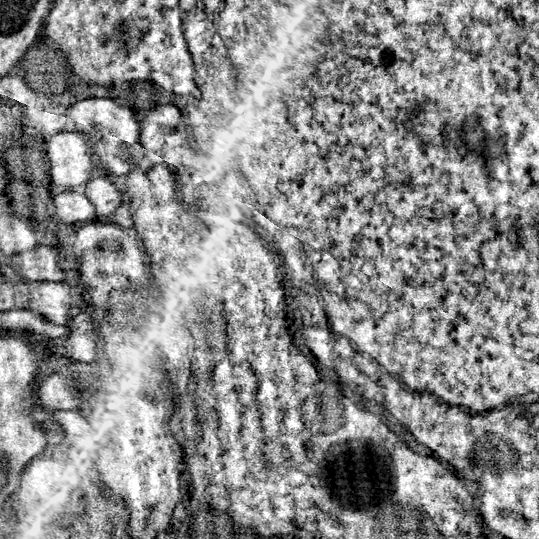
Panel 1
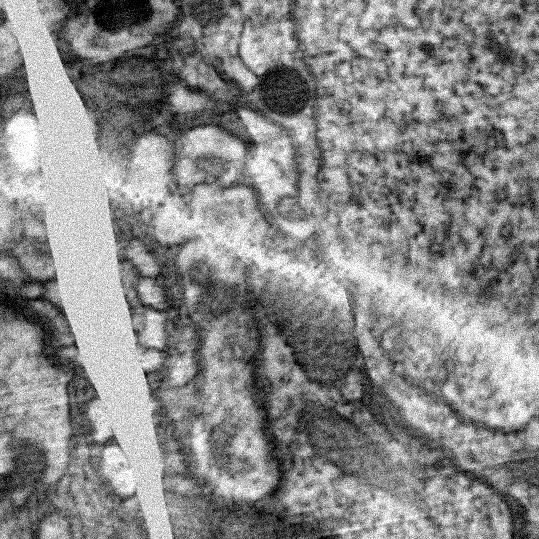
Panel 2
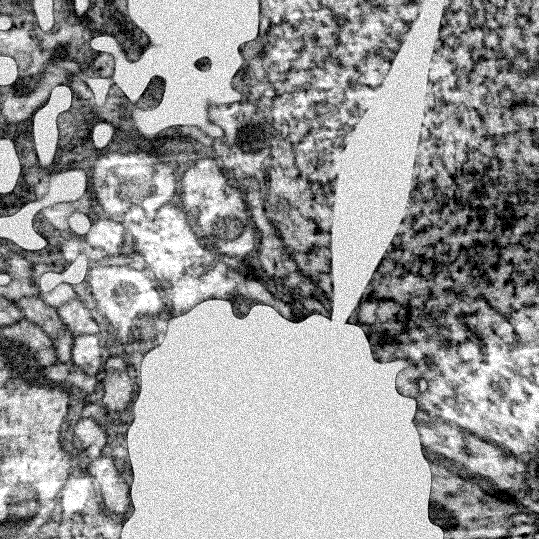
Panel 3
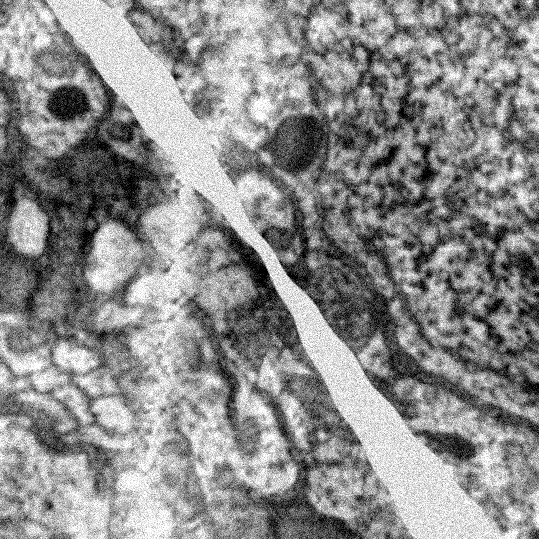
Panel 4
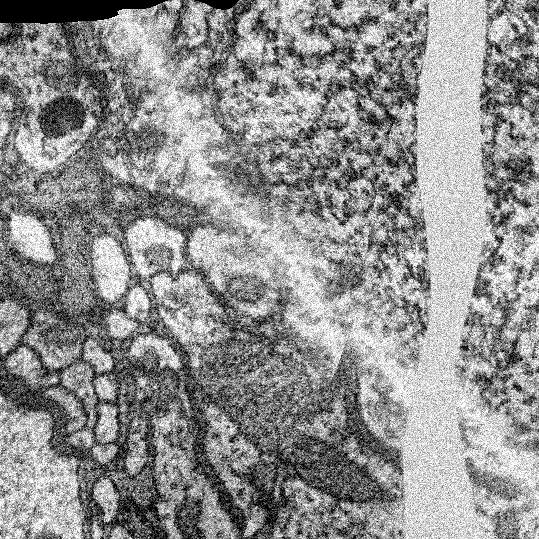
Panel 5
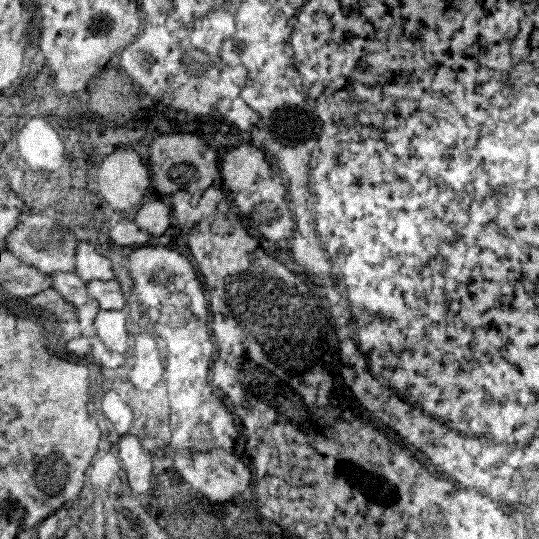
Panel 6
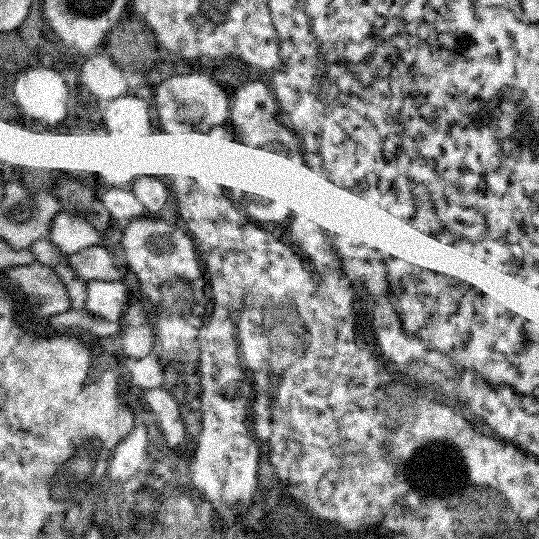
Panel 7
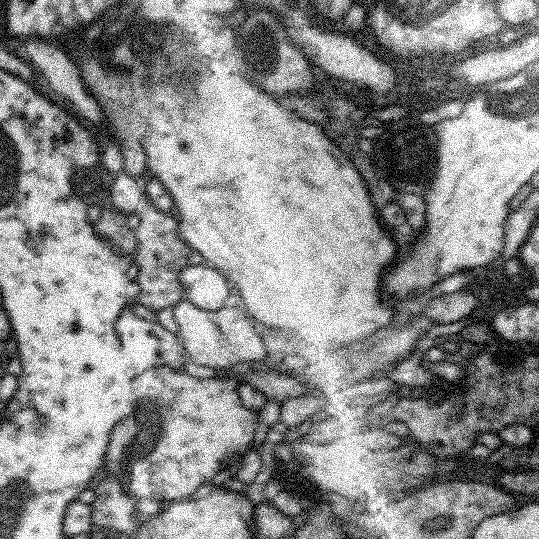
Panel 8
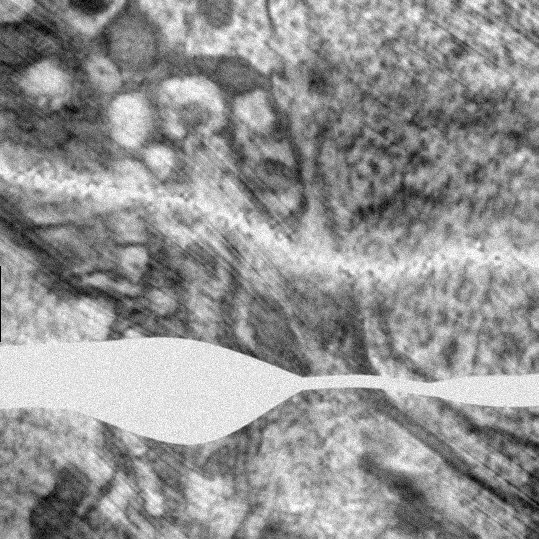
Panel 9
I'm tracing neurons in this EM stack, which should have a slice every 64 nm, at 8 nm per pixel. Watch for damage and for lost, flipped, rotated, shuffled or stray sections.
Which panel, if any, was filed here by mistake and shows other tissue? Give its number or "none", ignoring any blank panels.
8

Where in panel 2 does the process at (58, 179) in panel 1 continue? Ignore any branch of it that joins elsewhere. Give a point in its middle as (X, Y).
(152, 164)

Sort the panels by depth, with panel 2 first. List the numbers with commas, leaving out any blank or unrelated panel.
2, 5, 4, 6, 3, 9, 7, 1

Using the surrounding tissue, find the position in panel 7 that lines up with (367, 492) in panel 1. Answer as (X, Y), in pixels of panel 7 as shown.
(446, 483)

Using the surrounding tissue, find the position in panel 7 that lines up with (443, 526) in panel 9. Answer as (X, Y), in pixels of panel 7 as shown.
(466, 484)

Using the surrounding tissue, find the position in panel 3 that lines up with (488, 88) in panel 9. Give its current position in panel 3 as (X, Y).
(471, 158)

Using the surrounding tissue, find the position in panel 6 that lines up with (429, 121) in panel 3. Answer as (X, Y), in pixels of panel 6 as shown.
(425, 104)

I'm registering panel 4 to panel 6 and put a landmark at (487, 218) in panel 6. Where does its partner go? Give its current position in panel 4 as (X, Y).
(522, 171)

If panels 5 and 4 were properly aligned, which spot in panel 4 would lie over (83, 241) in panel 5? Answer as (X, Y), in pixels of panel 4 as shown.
(92, 224)

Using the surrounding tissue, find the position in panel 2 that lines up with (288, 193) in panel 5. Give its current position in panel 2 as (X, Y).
(331, 105)

